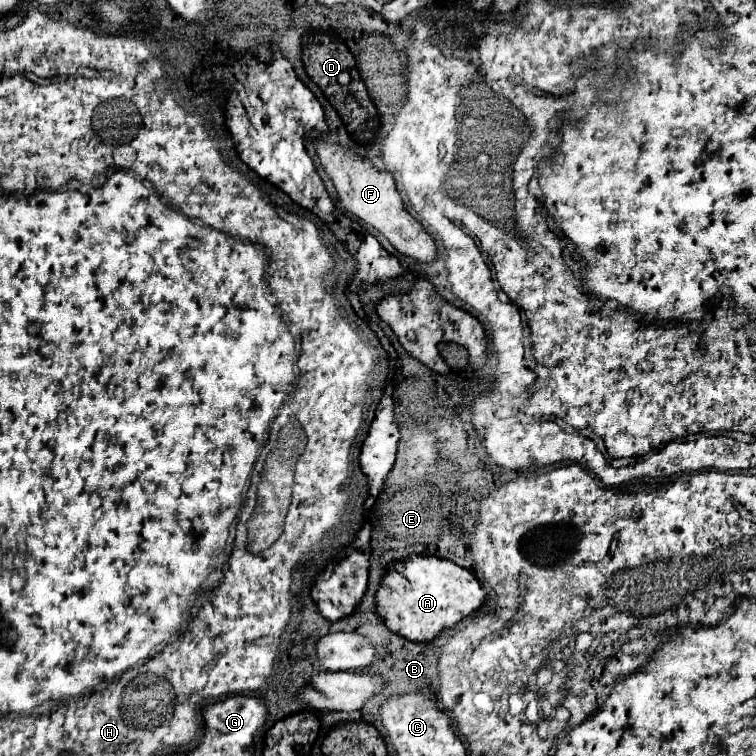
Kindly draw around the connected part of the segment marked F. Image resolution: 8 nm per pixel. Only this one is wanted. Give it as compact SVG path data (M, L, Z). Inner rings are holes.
M317 142L317 154L321 158L321 164L325 166L327 176L333 180L337 194L339 194L339 200L341 200L341 206L345 210L349 210L359 220L363 220L369 226L373 226L375 230L379 230L399 254L409 256L409 258L419 260L419 262L425 262L425 264L429 264L437 258L437 246L435 246L433 238L403 208L401 196L399 196L389 172L375 170L367 160L353 156L347 148L341 148L337 144Z

